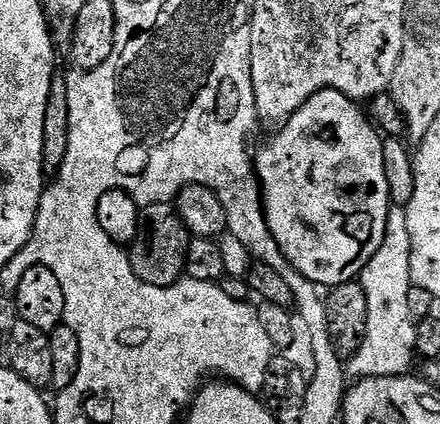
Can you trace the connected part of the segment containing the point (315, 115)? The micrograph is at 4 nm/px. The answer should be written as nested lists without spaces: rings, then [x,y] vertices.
[[[330,88],[315,94],[302,108],[295,110],[295,114],[291,114],[289,119],[274,132],[277,133],[258,152],[257,149],[255,152],[255,171],[257,179],[261,182],[265,221],[268,224],[271,239],[279,244],[279,250],[286,255],[291,265],[303,274],[304,278],[309,279],[322,289],[332,290],[340,284],[357,280],[362,270],[367,266],[367,262],[371,262],[371,258],[375,258],[375,250],[379,250],[379,246],[383,246],[383,238],[387,234],[387,218],[389,217],[391,201],[387,190],[387,170],[383,162],[385,140],[382,133],[378,131],[358,101],[350,100],[348,96]]]

